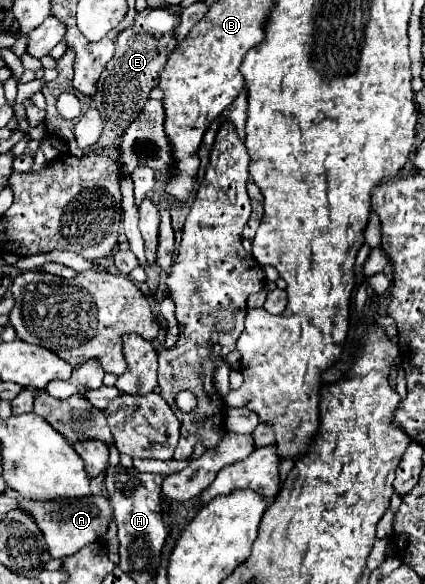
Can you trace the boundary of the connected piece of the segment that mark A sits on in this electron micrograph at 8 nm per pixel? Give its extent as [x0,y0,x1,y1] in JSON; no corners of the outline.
[17,494,113,558]

